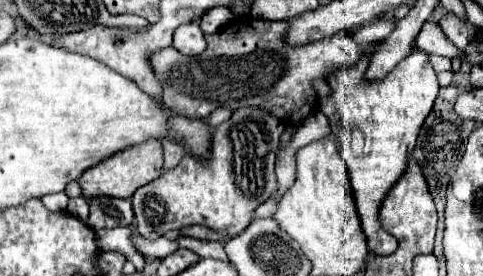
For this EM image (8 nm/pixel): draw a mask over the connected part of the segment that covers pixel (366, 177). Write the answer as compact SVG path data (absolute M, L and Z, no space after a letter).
M375 21L369 27L363 27L355 33L355 41L365 51L365 57L349 69L337 71L329 77L329 85L333 89L333 95L319 101L319 111L323 111L329 119L329 125L333 129L333 135L337 137L339 145L357 145L353 149L353 157L349 153L349 147L341 149L343 161L351 171L351 187L355 195L357 215L361 221L361 229L367 237L369 247L369 259L371 257L385 257L397 249L397 239L389 235L379 219L377 211L381 209L381 199L393 189L393 183L405 173L409 157L415 149L415 141L419 137L419 131L431 113L431 107L435 103L439 83L437 75L429 63L429 55L423 51L413 49L409 57L405 57L391 75L383 81L367 83L361 75L365 73L365 67L369 63L369 53L375 49L375 45L385 39L393 31L393 21Z

